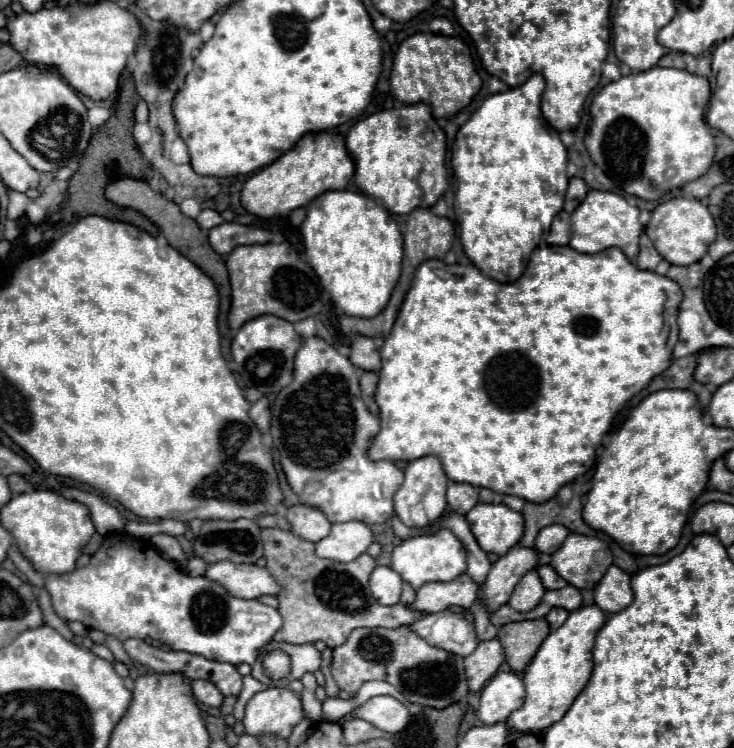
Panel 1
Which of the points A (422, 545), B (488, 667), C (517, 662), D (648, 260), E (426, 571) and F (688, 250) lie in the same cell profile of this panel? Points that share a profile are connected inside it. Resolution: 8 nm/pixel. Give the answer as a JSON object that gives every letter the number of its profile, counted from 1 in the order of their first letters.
{"A":1,"B":2,"C":3,"D":4,"E":1,"F":5}

